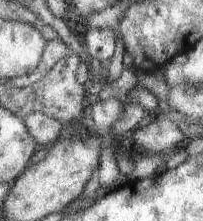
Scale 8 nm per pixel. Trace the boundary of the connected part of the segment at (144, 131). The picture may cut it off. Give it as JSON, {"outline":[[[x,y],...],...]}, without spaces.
{"outline":[[[153,115],[147,125],[132,131],[133,143],[142,147],[143,154],[168,153],[175,147],[184,147],[187,139],[174,121],[165,116]]]}

